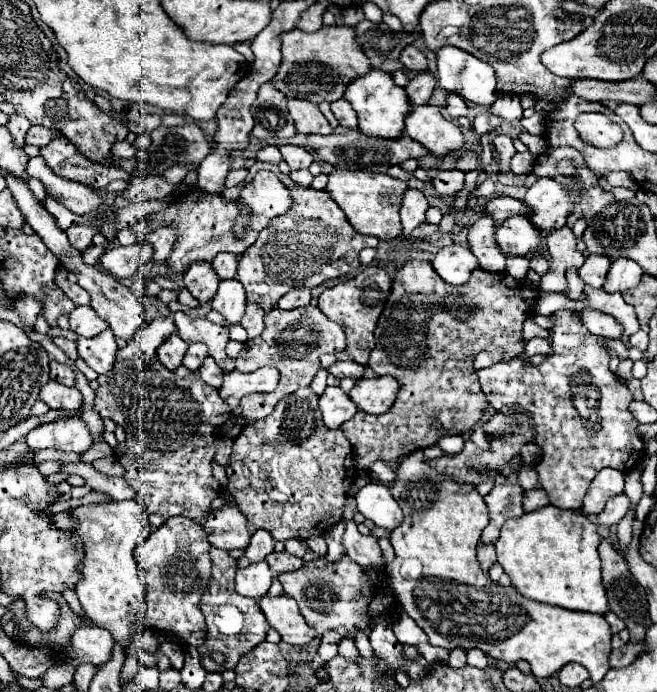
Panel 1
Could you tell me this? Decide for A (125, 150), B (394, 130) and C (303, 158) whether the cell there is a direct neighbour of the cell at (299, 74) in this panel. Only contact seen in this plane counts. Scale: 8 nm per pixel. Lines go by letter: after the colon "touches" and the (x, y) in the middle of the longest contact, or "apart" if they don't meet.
A: apart
B: touches (354, 80)
C: apart

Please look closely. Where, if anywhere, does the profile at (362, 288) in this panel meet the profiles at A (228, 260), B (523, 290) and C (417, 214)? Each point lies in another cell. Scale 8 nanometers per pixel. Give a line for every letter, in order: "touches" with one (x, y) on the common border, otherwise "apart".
A: apart
B: touches (377, 321)
C: apart

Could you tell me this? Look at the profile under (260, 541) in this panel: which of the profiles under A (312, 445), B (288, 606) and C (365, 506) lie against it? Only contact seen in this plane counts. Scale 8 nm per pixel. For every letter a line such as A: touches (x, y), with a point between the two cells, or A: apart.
A: touches (266, 530)
B: apart
C: apart

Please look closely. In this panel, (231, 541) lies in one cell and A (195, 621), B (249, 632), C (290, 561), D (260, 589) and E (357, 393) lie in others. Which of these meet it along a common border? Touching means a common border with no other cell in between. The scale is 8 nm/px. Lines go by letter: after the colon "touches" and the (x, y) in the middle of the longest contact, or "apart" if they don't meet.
A: touches (205, 534)
B: touches (220, 548)
C: apart
D: apart
E: apart

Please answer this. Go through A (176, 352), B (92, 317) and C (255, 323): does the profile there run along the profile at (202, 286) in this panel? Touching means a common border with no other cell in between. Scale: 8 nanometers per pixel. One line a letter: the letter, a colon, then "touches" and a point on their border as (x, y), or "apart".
A: apart
B: apart
C: apart

